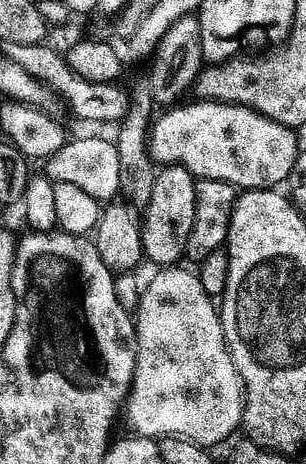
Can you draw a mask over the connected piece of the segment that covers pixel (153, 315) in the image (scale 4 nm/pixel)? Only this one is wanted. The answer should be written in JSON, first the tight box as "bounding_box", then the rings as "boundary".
{"bounding_box":[127,267,245,447],"boundary":[[[165,267],[161,273],[145,289],[145,294],[141,297],[141,306],[135,309],[135,324],[137,326],[137,370],[133,380],[133,390],[129,393],[127,402],[127,417],[129,413],[129,425],[134,429],[136,436],[141,439],[164,439],[167,437],[179,437],[182,441],[193,441],[196,445],[214,447],[221,445],[233,432],[240,430],[243,425],[245,415],[245,391],[241,383],[239,371],[233,365],[233,360],[229,354],[229,347],[225,344],[223,327],[221,326],[221,315],[218,306],[211,298],[205,294],[205,289],[201,286],[201,281],[193,273],[188,273],[182,267]]]}

